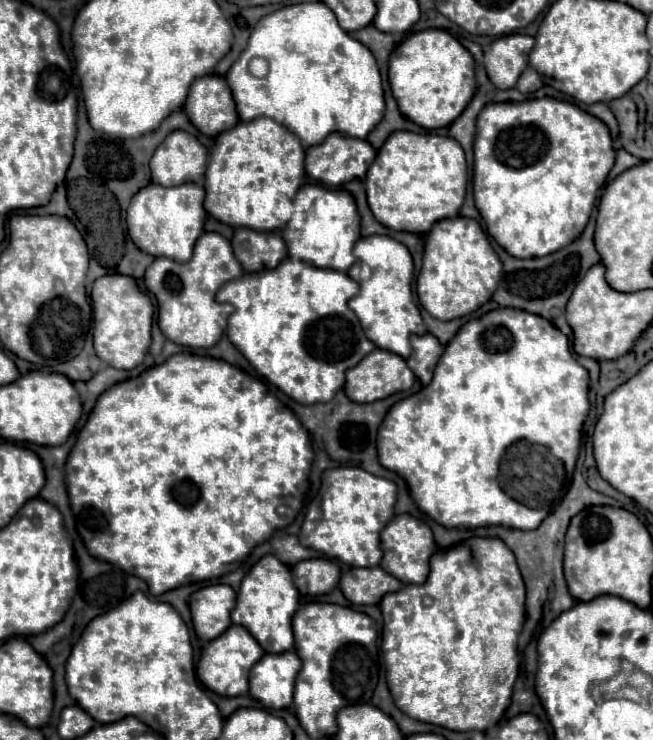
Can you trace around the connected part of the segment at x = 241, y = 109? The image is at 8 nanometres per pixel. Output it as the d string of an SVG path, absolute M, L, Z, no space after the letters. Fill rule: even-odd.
M321 1L287 5L265 15L253 27L245 51L231 65L225 81L231 87L241 121L271 117L273 121L287 125L287 129L291 129L291 133L295 133L303 141L305 149L319 145L319 141L323 141L327 133L347 133L347 137L365 139L385 113L381 75L373 53L363 43L349 37L339 27L331 9L327 9L327 5L323 5Z

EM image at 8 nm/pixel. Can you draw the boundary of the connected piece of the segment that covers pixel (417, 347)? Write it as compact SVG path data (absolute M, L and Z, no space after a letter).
M427 333L427 335L413 335L411 347L413 347L413 355L409 359L411 371L423 385L429 385L433 369L443 353L443 345L437 341L435 335Z

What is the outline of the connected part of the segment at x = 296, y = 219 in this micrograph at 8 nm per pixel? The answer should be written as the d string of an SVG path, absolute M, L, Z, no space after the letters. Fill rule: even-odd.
M303 185L299 189L299 193L295 195L293 201L293 215L287 223L287 227L283 229L283 239L287 243L289 249L289 257L291 259L301 259L307 261L315 267L323 267L323 269L335 269L335 271L347 271L353 263L353 245L359 239L359 213L355 207L353 197L345 191L345 189L329 189L323 185Z

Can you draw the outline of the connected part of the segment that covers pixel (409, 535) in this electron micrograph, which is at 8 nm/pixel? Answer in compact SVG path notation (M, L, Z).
M397 515L383 529L383 533L381 533L381 545L383 545L381 547L383 549L381 567L387 569L387 573L391 573L393 577L397 577L401 583L421 585L421 583L427 581L429 559L431 559L431 555L437 549L433 533L431 533L431 529L429 529L427 523L423 523L421 519L415 519L411 515Z

